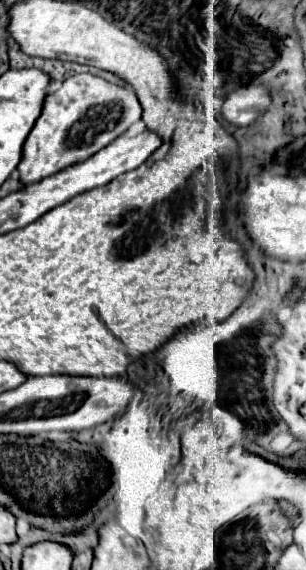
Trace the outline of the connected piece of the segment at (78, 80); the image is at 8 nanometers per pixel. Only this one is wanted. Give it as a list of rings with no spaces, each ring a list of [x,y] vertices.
[[[75,74],[67,78],[57,92],[45,98],[43,112],[25,140],[21,166],[17,166],[19,182],[23,186],[33,184],[91,158],[137,120],[141,120],[141,104],[133,90],[93,74]]]

